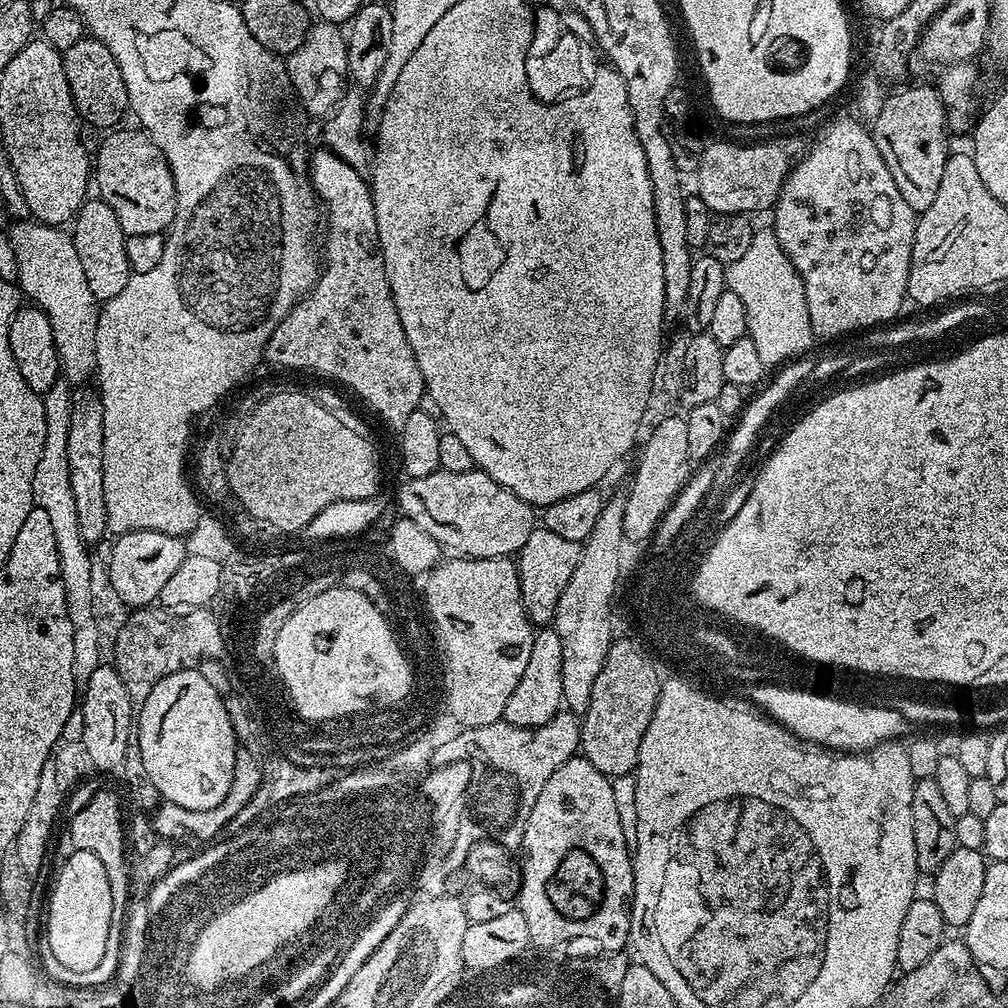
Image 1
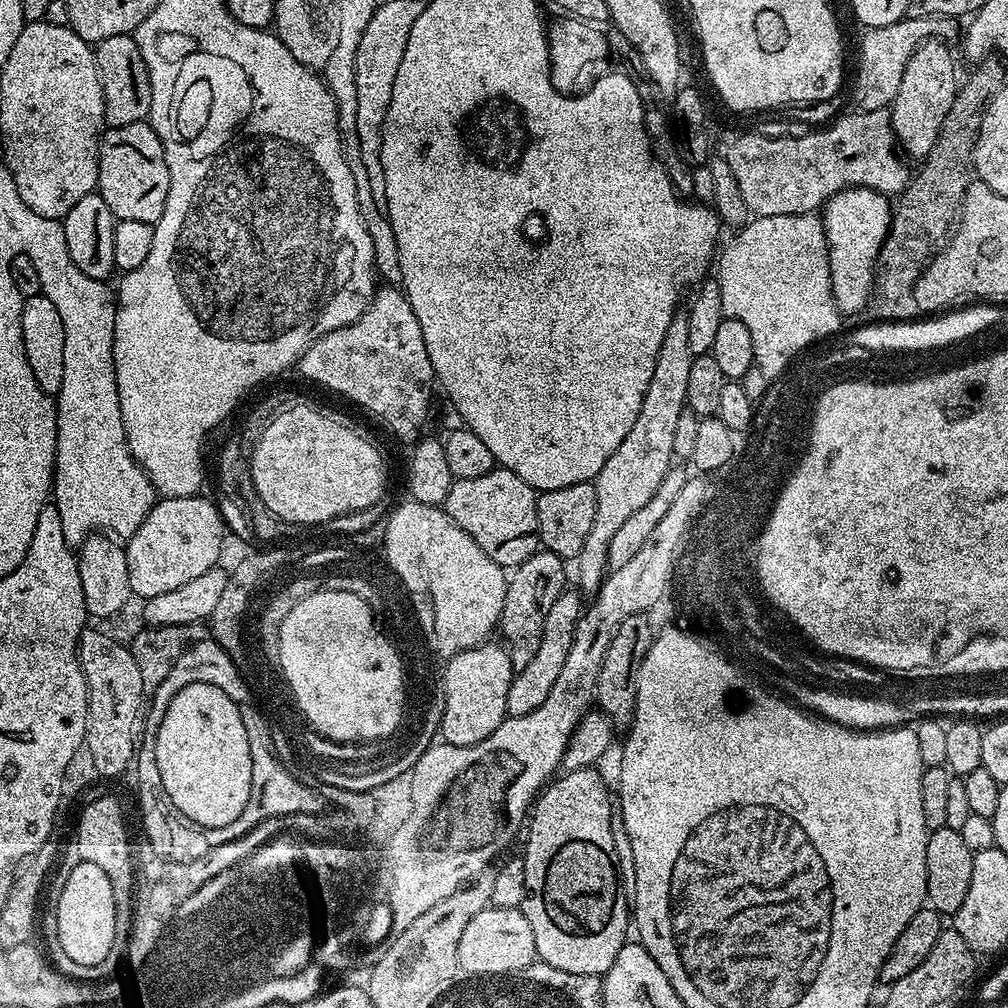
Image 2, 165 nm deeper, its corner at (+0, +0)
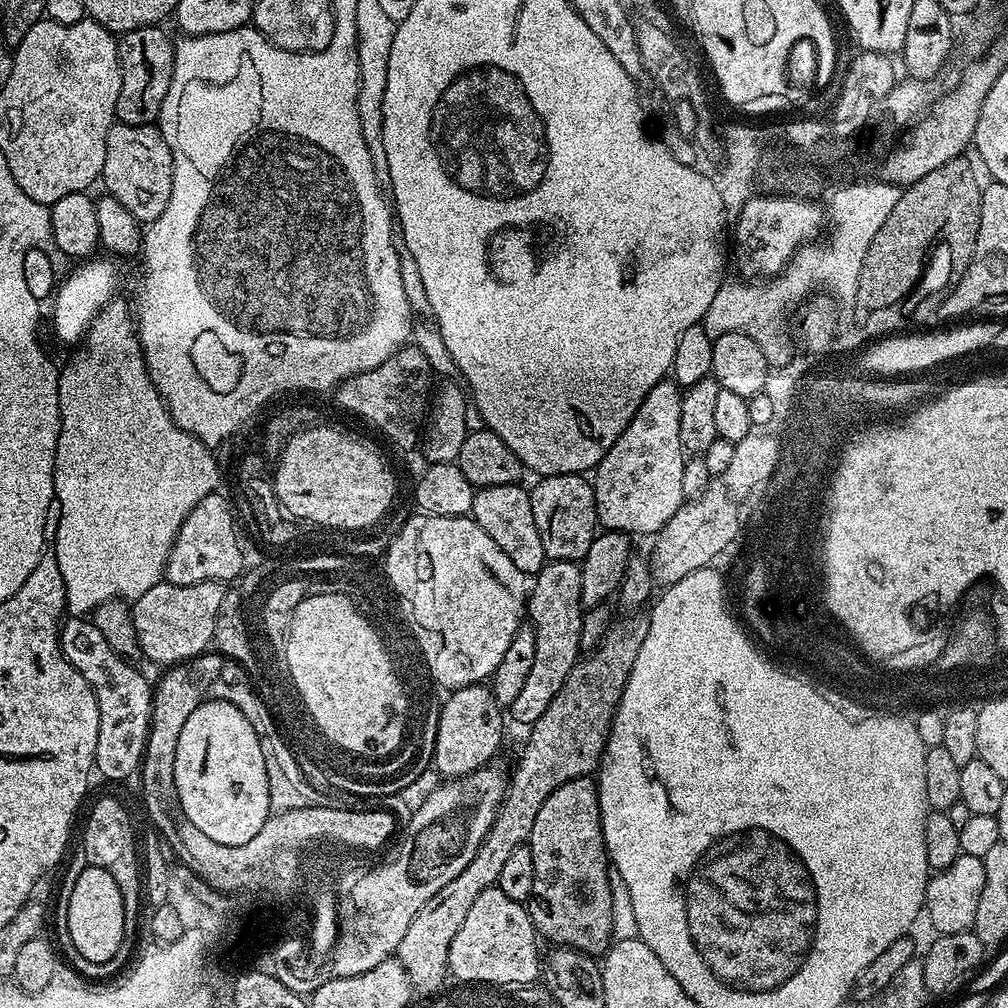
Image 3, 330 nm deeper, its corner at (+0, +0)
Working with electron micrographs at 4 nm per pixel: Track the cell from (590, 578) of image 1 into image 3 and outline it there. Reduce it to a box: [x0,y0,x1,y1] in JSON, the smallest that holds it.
[592,378,686,534]

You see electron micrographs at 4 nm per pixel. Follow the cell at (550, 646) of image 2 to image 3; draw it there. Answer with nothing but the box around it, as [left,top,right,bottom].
[506,560,585,726]

